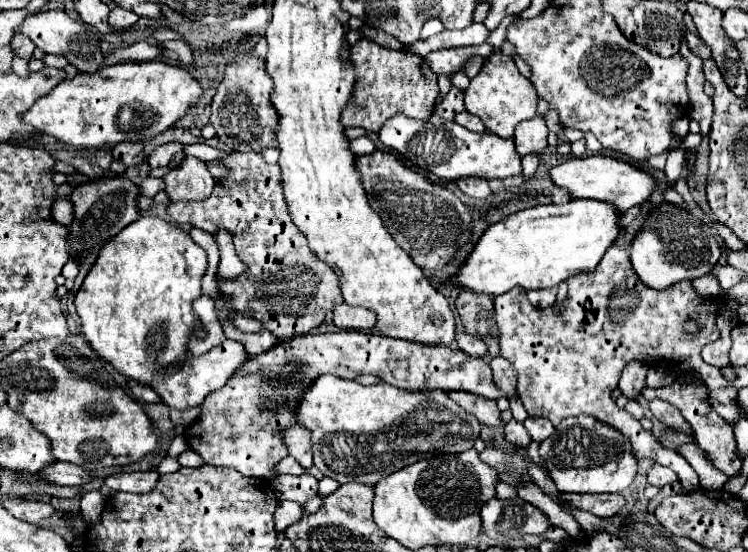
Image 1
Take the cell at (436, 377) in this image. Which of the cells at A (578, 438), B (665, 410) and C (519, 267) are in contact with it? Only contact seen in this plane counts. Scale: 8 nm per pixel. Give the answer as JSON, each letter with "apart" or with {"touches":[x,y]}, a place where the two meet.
{"A":"apart","B":"apart","C":"apart"}

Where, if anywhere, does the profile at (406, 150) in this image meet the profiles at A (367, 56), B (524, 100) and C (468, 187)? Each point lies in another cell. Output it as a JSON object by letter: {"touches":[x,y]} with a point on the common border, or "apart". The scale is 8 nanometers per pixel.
{"A":{"touches":[406,116]},"B":{"touches":[498,135]},"C":{"touches":[472,176]}}

